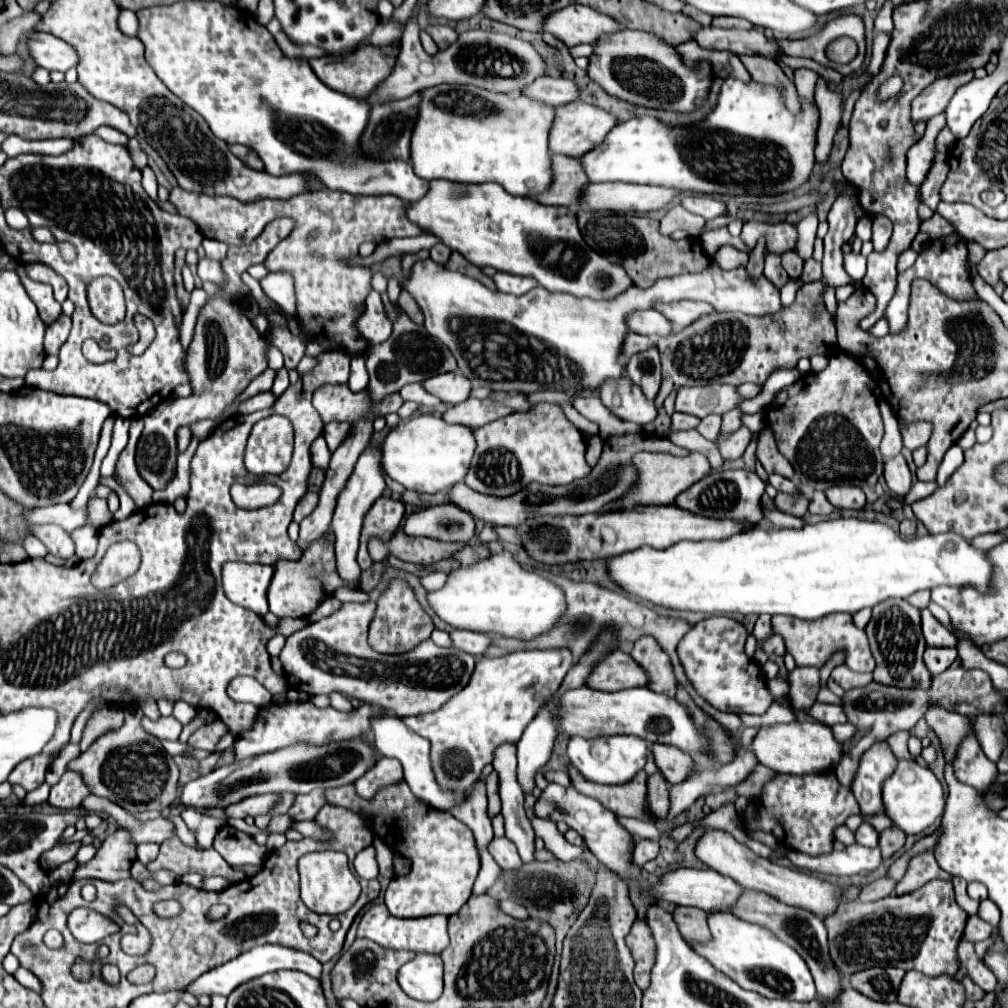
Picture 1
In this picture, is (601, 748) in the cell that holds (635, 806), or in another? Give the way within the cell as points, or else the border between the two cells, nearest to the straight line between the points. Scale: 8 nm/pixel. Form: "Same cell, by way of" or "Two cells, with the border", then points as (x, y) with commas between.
Two cells, with the border (571, 765), (574, 766), (574, 769), (581, 772), (582, 777), (602, 785), (625, 785), (636, 777), (637, 772), (644, 770)

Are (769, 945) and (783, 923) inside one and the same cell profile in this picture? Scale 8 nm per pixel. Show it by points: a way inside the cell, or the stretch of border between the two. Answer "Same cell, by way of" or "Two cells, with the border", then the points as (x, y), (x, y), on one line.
Two cells, with the border (740, 918), (745, 922), (764, 926), (774, 935), (777, 935), (777, 938), (780, 938), (786, 945), (792, 946), (793, 950), (796, 950), (806, 962)

